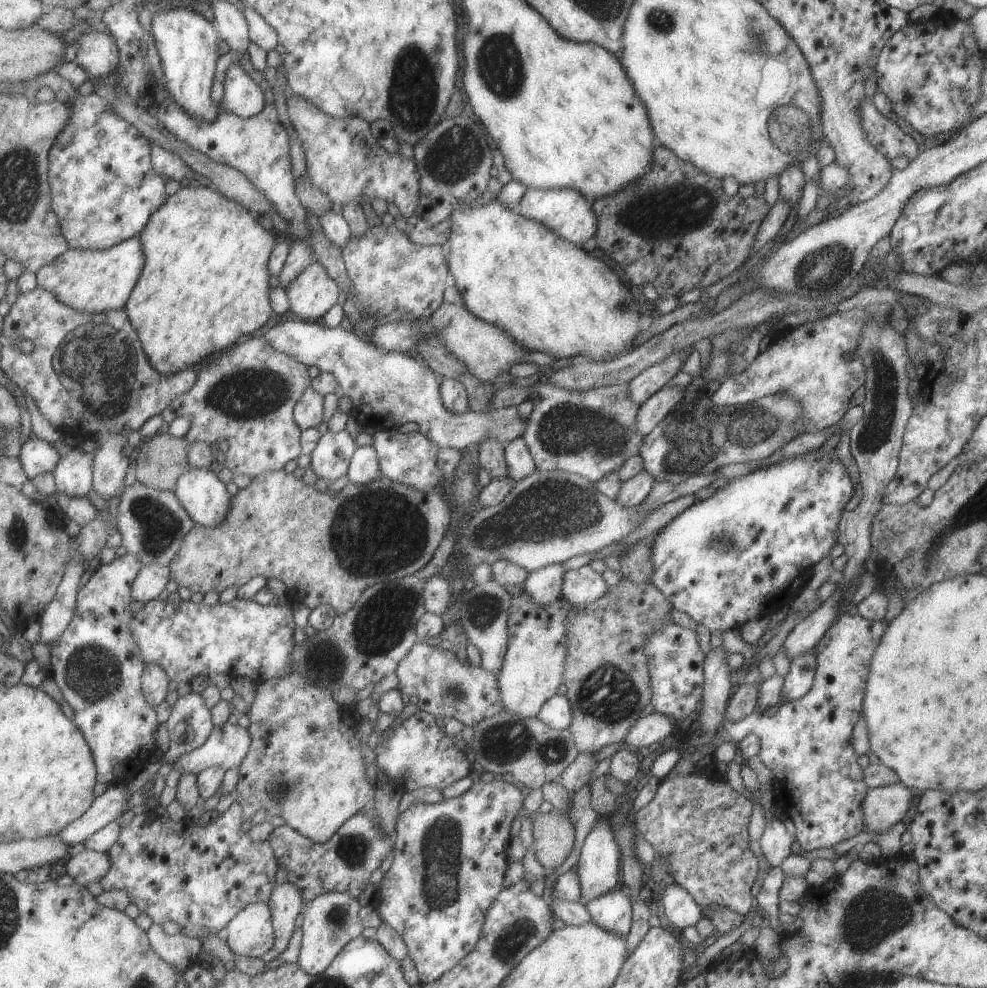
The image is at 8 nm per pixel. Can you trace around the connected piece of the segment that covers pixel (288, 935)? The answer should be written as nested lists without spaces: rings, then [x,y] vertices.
[[[293,883],[278,884],[273,891],[268,904],[272,910],[273,924],[276,928],[276,943],[274,948],[281,954],[289,947],[297,928],[297,918],[307,904],[301,894],[301,889]]]

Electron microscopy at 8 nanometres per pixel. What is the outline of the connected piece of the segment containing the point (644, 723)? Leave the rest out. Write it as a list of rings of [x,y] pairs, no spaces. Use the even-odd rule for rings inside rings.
[[[657,711],[639,717],[624,736],[623,746],[651,746],[653,742],[661,742],[665,736],[676,726],[674,718],[667,715],[661,715]]]

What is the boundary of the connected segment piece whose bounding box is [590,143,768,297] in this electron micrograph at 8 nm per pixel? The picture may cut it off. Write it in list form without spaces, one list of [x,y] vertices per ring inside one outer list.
[[[656,143],[649,172],[641,180],[627,184],[621,192],[613,193],[613,198],[609,195],[590,202],[597,220],[596,247],[617,262],[636,292],[650,282],[658,297],[680,297],[693,288],[705,289],[715,284],[747,260],[754,236],[768,211],[763,195],[753,194],[745,200],[737,195],[728,197],[721,189],[721,181]]]

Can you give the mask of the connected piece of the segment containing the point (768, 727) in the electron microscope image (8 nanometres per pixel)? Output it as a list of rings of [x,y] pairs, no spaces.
[[[847,612],[843,613],[830,624],[815,644],[814,677],[811,688],[801,698],[783,703],[773,716],[766,716],[754,710],[736,723],[725,718],[722,721],[723,730],[736,743],[749,733],[759,738],[760,748],[757,755],[773,773],[773,782],[777,782],[781,792],[783,788],[787,790],[791,802],[785,806],[785,812],[796,830],[793,837],[799,843],[800,850],[805,852],[832,847],[837,842],[847,840],[864,830],[860,804],[869,788],[863,780],[862,769],[857,764],[858,755],[851,747],[851,730],[863,710],[862,702],[870,672],[870,660],[886,624],[885,618],[872,621],[859,616],[859,613],[853,616]]]

